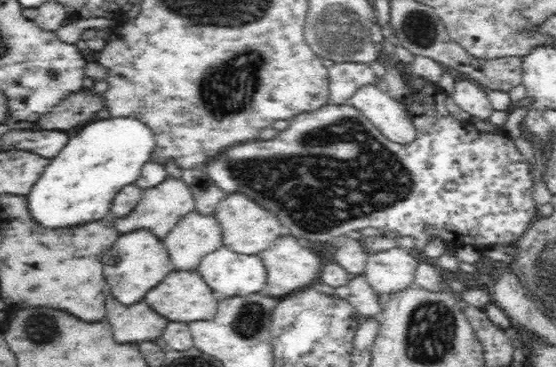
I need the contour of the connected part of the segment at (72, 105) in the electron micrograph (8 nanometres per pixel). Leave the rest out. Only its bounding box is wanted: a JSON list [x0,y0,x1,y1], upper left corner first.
[26,95,103,132]

